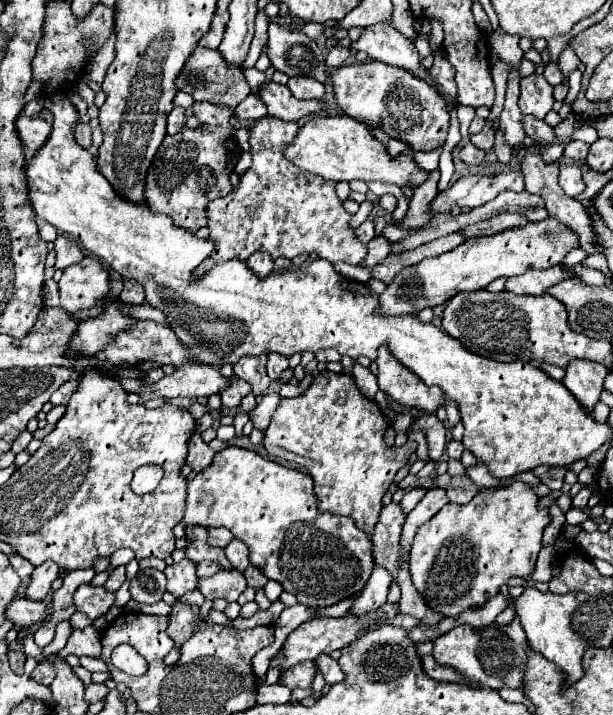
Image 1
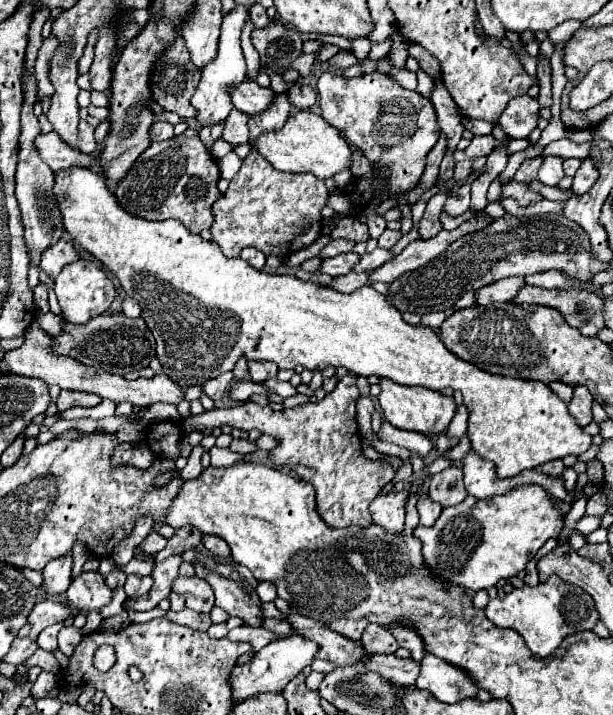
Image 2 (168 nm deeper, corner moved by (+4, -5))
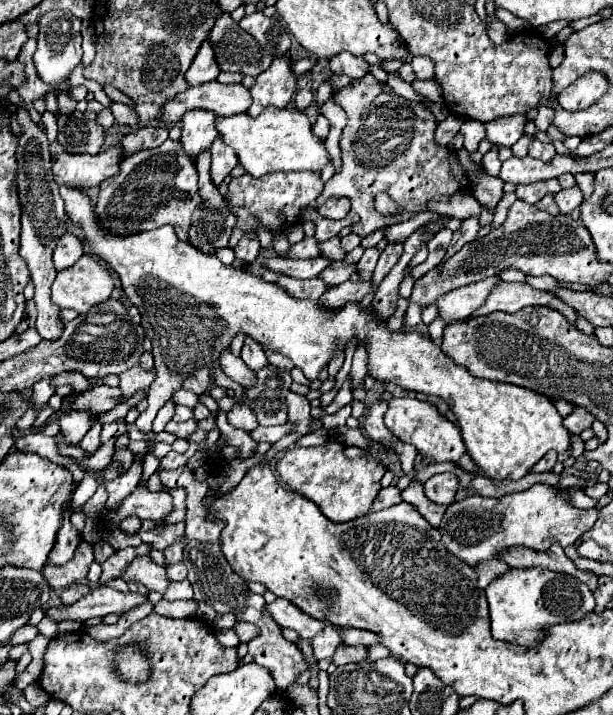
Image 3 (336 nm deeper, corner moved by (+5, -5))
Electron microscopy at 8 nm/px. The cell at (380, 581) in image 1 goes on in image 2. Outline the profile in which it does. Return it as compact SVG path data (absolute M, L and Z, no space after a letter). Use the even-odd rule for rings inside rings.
M345 619L345 621L333 621L329 627L331 627L333 631L337 631L339 635L345 635L347 639L359 641L361 635L363 635L363 629L365 629L367 625L369 625L367 619L359 619L359 621L349 621L349 619Z

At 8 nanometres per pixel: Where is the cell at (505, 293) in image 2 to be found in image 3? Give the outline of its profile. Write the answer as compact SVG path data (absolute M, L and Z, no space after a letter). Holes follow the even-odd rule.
M500 277L484 279L480 283L472 283L468 287L460 287L456 291L450 291L448 295L440 297L438 311L444 317L446 323L458 321L458 319L468 319L476 309L482 307L482 303L488 299L492 289L500 283Z

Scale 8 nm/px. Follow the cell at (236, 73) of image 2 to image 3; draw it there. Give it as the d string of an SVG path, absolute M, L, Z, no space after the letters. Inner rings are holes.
M204 109L186 111L182 117L182 147L186 147L188 155L196 159L196 155L210 147L210 143L218 137L216 129L216 113Z

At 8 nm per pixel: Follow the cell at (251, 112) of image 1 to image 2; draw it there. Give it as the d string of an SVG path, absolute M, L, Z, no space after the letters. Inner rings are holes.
M233 109L225 121L225 129L223 129L223 137L231 149L235 149L237 145L243 145L243 143L249 143L249 127L247 127L247 115Z

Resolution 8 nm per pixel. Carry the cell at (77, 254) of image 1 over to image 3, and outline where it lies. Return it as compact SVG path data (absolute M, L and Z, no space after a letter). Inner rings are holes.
M66 233L58 239L56 243L56 249L54 249L54 267L60 271L60 269L66 269L70 265L74 265L80 257L82 257L82 243L76 235L72 233Z

